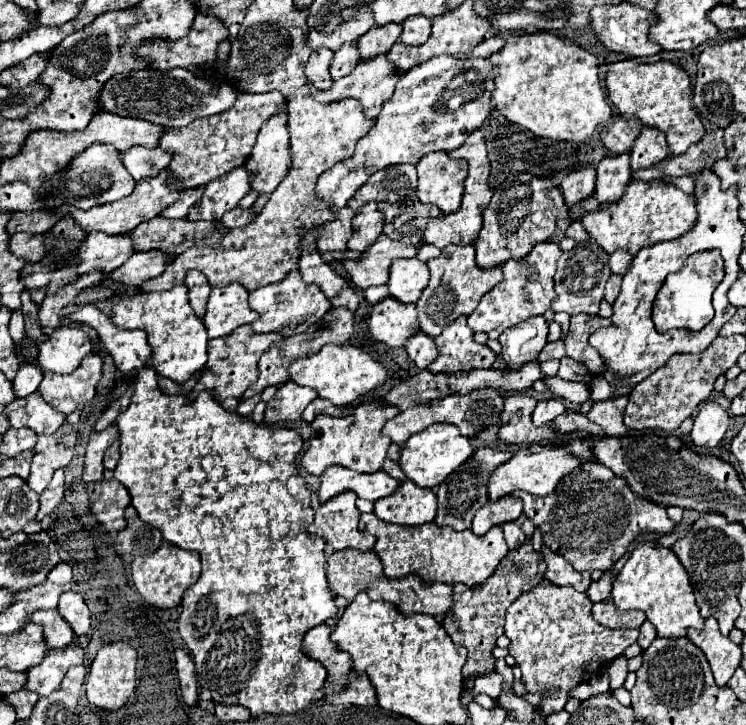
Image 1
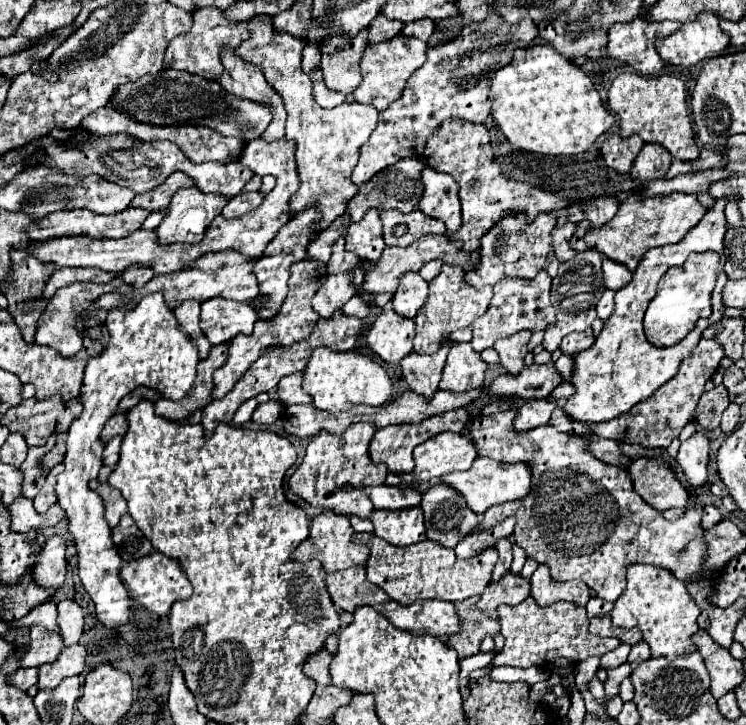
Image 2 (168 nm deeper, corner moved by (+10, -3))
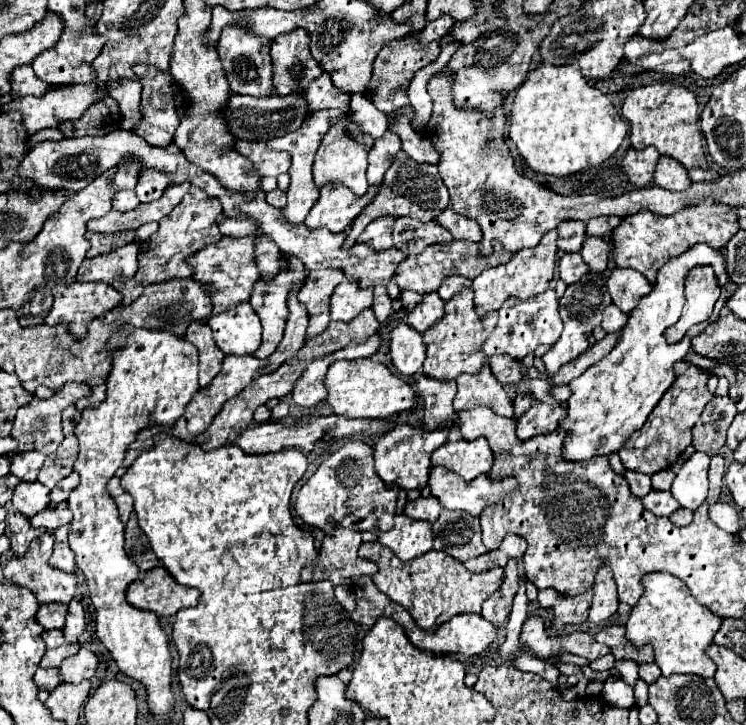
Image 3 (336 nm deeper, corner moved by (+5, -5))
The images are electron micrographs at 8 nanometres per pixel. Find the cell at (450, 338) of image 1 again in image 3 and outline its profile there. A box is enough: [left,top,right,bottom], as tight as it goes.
[453,367,513,417]

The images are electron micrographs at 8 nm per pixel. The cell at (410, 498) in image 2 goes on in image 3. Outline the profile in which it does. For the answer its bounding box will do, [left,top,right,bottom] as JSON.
[403,497,441,523]

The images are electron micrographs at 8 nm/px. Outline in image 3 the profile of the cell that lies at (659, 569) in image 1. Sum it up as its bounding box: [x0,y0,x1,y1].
[625,573,721,677]

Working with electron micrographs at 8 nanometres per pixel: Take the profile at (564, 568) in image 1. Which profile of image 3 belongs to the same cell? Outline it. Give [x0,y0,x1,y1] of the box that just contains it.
[539,587,593,629]

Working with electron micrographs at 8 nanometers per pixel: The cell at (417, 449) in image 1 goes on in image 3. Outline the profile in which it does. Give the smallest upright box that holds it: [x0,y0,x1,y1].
[431,439,493,479]

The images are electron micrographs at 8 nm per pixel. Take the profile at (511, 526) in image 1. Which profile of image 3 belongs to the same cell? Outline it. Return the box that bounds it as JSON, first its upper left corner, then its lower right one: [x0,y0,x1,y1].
[481,559,519,625]

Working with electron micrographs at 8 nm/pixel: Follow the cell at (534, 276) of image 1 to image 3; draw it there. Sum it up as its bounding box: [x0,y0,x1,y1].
[483,289,563,359]

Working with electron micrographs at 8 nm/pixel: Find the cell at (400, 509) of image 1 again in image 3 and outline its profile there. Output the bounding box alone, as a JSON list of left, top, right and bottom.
[377,515,433,561]

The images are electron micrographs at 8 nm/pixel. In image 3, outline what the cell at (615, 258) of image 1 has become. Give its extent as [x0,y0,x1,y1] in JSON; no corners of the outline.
[607,267,651,313]

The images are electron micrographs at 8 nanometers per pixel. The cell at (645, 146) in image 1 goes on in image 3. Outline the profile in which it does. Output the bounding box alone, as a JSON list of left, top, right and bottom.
[653,157,689,191]

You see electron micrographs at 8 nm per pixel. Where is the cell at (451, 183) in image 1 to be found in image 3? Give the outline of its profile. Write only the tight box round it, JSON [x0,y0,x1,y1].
[437,207,481,241]

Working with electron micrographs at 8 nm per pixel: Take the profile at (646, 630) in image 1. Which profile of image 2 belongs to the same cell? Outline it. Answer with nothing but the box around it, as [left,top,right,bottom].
[628,641,650,669]

